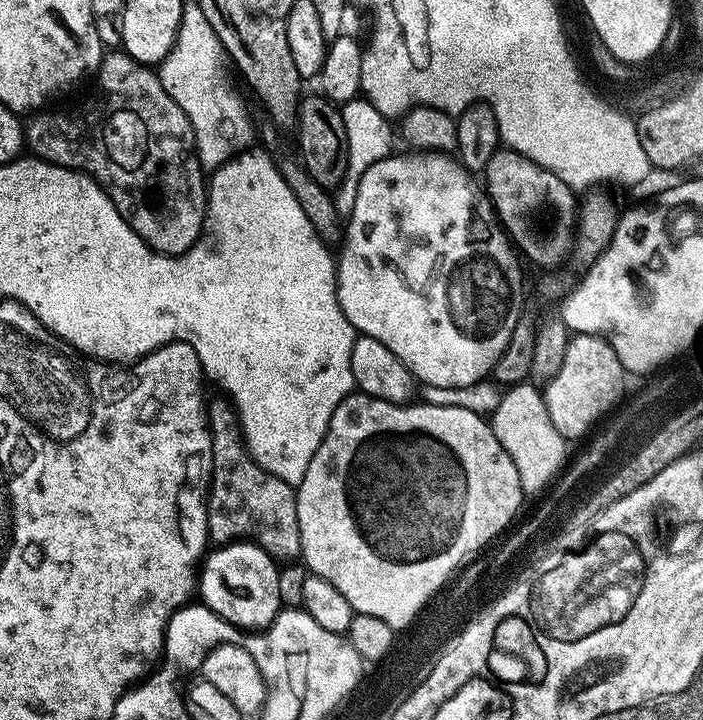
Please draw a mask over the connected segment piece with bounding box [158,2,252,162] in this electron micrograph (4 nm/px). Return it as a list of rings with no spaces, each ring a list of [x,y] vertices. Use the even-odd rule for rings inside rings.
[[[185,3],[176,41],[170,54],[158,66],[158,75],[170,98],[174,98],[174,102],[178,102],[190,118],[196,135],[196,152],[204,162],[229,160],[245,151],[252,140],[248,118],[220,74],[220,51],[220,40],[214,34],[206,14],[202,14],[200,3]]]

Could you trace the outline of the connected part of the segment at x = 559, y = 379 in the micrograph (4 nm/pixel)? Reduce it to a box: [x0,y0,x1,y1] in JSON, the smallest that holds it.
[542,334,620,441]

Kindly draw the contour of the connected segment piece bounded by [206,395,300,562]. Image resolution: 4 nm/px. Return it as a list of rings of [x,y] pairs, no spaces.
[[[223,395],[216,396],[207,401],[206,415],[208,417],[208,433],[212,439],[212,471],[208,478],[208,539],[213,545],[223,546],[233,542],[251,542],[257,544],[259,548],[264,549],[269,556],[280,562],[292,562],[300,556],[300,531],[298,530],[298,506],[296,505],[296,488],[291,484],[282,482],[282,478],[274,478],[274,474],[270,474],[266,470],[262,470],[262,466],[256,464],[256,459],[248,453],[248,446],[244,442],[244,432],[240,429],[240,413],[236,411],[235,404],[231,399],[225,398]]]

